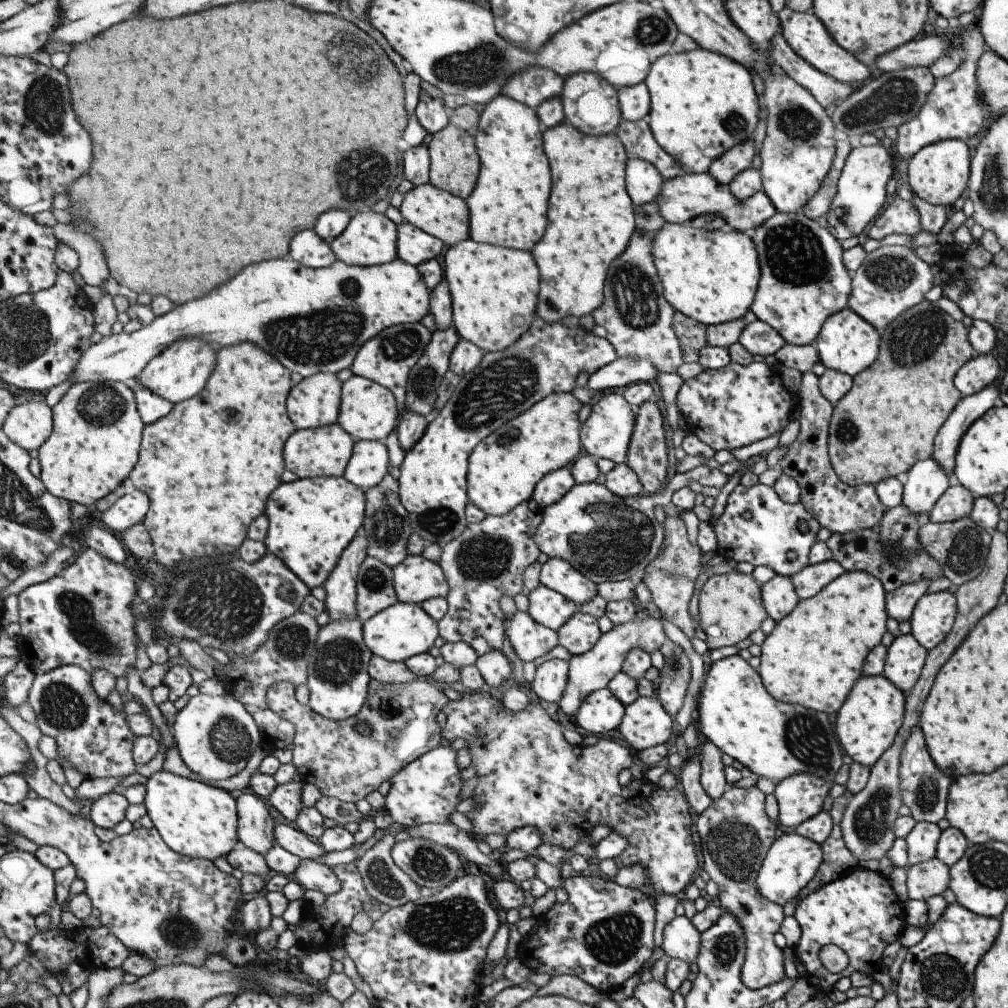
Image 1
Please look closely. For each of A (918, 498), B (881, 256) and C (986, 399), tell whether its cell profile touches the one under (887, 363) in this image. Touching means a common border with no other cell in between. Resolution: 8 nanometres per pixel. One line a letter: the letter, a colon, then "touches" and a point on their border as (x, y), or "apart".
A: touches (916, 461)
B: touches (900, 313)
C: touches (941, 424)

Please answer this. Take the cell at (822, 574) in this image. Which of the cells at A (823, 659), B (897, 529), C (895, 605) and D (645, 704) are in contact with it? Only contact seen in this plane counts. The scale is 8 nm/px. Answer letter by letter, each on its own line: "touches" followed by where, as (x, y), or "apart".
A: touches (821, 588)
B: touches (838, 563)
C: apart
D: apart

